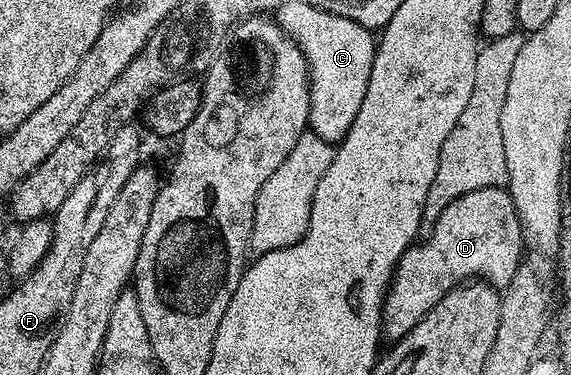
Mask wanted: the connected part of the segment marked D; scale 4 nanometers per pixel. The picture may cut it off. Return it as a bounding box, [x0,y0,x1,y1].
[381,187,524,342]

